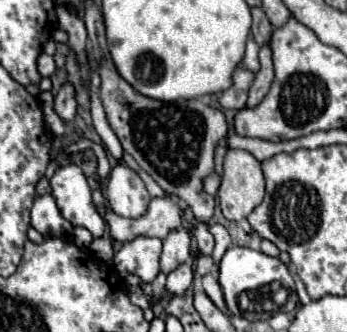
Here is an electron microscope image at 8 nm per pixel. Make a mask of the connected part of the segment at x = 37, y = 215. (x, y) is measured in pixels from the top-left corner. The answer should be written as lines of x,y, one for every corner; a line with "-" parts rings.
51,193
35,199
31,209
31,225
45,237
63,237
71,235
73,231
71,223
61,217
59,207

